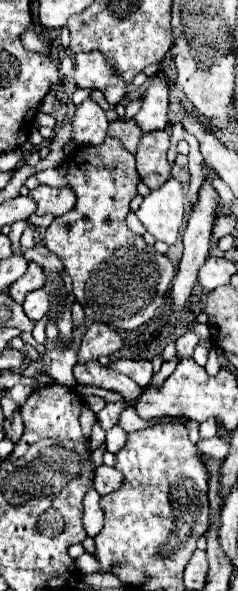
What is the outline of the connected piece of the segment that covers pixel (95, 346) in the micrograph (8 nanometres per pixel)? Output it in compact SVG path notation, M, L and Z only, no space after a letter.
M91 324L85 332L81 348L79 348L79 362L87 364L101 356L111 356L121 348L121 344L123 344L123 340L113 328L105 326L105 324Z

